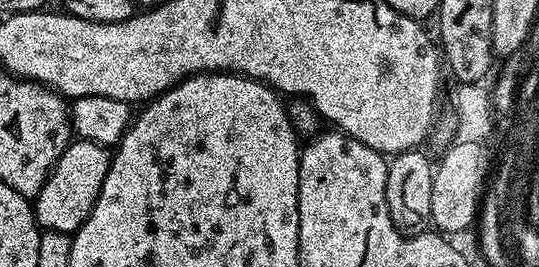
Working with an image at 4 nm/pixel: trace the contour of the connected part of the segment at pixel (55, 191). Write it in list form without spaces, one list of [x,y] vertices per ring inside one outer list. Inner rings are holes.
[[[83,139],[68,144],[66,151],[62,151],[56,160],[55,167],[49,171],[42,191],[34,198],[36,224],[41,230],[71,235],[80,229],[96,205],[111,162],[109,150],[103,145]]]

